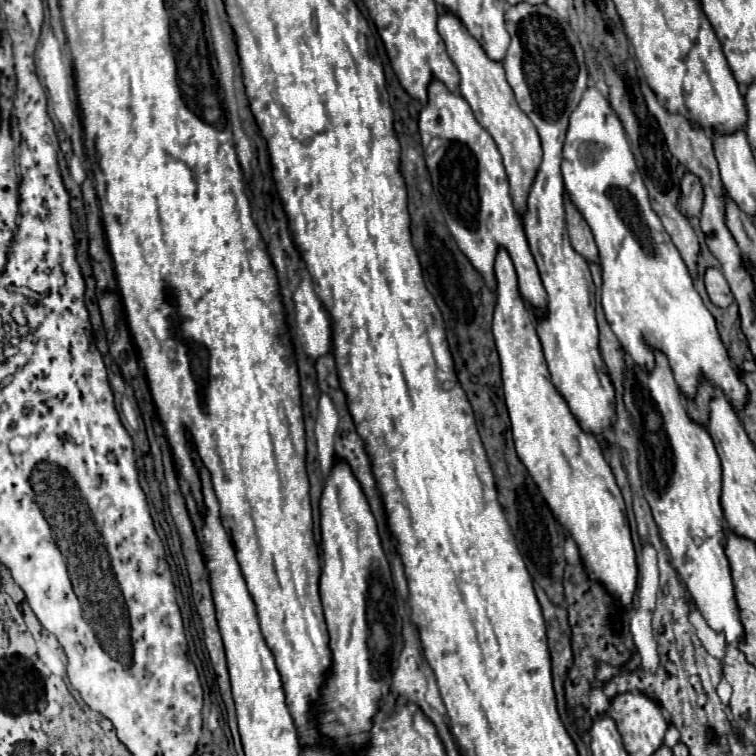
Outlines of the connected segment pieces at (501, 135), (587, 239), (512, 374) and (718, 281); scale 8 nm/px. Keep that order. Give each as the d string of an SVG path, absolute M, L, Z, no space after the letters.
M441 10L437 28L439 28L439 34L447 46L447 52L451 56L453 64L457 66L457 70L461 74L459 92L469 102L477 122L493 136L493 140L503 156L503 164L505 164L505 170L509 176L513 204L515 204L517 212L523 214L527 194L531 190L531 182L533 182L535 172L541 162L541 142L539 142L537 130L535 130L533 122L527 118L527 114L523 114L523 110L519 110L519 106L515 102L515 94L505 78L503 64L491 60L485 54L481 44L469 34L469 30L463 26L463 22L449 10Z
M565 194L565 212L567 212L567 232L569 232L569 240L571 240L573 248L587 262L599 262L599 254L597 254L593 234L591 234L587 222L583 220L583 216L579 214L579 210L569 202L567 194Z
M499 248L495 258L495 280L497 302L493 312L493 338L501 360L505 404L519 460L527 466L555 518L577 542L591 578L603 582L623 604L631 604L637 588L637 564L625 502L615 476L595 434L581 428L565 398L551 382L541 342L535 332L537 318L519 294L517 274L505 248Z
M707 268L705 274L705 288L709 294L709 300L719 306L719 308L727 308L733 302L733 294L729 290L729 284L723 276L723 272L719 268Z

